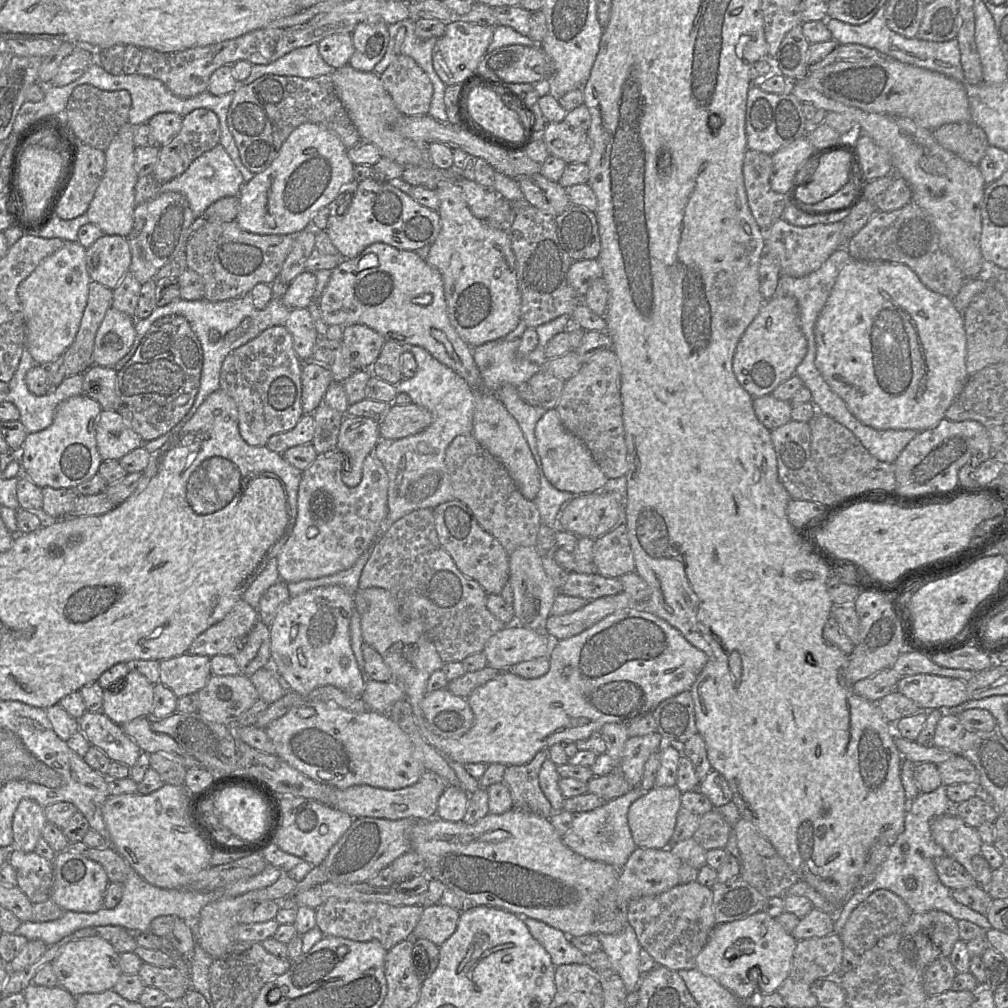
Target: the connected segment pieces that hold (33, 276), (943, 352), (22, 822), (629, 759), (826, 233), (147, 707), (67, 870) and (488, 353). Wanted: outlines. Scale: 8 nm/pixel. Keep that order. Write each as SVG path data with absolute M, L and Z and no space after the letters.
M79 242L66 244L43 259L18 286L25 322L25 348L35 365L49 365L73 343L87 305L91 282L86 269L86 248Z
M851 259L839 272L834 286L830 292L830 295L827 299L825 306L823 307L820 315L817 318L814 327L814 335L816 341L816 357L815 357L815 365L819 372L822 374L823 378L830 386L830 388L839 395L845 402L849 411L863 424L873 427L878 430L886 430L886 429L896 429L896 430L904 430L904 429L911 429L916 430L918 432L934 428L936 427L939 422L945 417L945 412L949 408L949 406L954 402L954 400L960 395L962 392L967 380L968 380L968 373L966 370L966 356L967 356L967 338L964 329L964 322L962 313L959 312L955 305L954 300L950 299L944 295L938 294L933 292L932 290L928 289L918 278L915 272L913 272L908 266L900 263L891 263L891 262L884 262L884 261L860 261Z
M22 799L13 816L13 848L24 853L34 852L47 820L44 808L31 799Z
M656 731L627 739L620 759L619 770L633 788L640 785L644 765L649 756L660 751L664 744L662 736Z
M780 218L764 232L764 254L776 261L780 276L803 277L819 269L835 250L845 247L842 228L843 221L799 227Z
M129 671L123 679L112 681L108 689L103 690L102 712L118 725L136 718L150 716L154 701L154 685L136 671Z
M63 850L53 860L53 884L50 900L64 911L94 913L103 907L110 883L104 868L76 851Z
M503 338L484 343L473 348L473 358L479 369L484 385L488 390L497 394L504 385L518 387L527 383L535 374L542 371L542 359L545 359L546 345L538 345L528 354L519 353L520 338L506 341Z

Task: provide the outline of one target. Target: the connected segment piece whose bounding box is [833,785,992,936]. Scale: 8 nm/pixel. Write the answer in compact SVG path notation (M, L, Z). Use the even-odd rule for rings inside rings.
M941 785L930 793L920 793L909 803L905 815L904 831L890 846L888 856L882 863L875 878L861 889L856 889L848 900L841 906L834 917L834 932L839 934L845 926L852 911L874 891L879 889L889 890L908 905L914 913L925 913L933 910L943 911L956 920L967 920L986 931L992 929L987 917L967 906L958 903L951 895L951 890L939 879L934 866L934 859L946 855L944 849L932 838L930 826L932 822L942 815L957 816L958 803L951 801L946 795L946 786ZM915 878L917 884L914 890L909 890L905 880Z

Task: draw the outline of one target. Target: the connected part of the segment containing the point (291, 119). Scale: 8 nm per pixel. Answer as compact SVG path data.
M263 75L248 85L238 85L227 113L227 125L239 151L241 162L253 174L260 173L269 167L283 142L294 129L303 123L315 123L324 126L330 132L336 134L347 149L361 140L356 127L337 96L331 75L321 75L315 78Z

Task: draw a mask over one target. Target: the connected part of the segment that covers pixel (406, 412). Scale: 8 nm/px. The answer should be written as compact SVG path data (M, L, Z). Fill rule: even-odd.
M414 403L391 404L388 413L379 422L380 439L395 440L417 434L432 422L430 412Z

